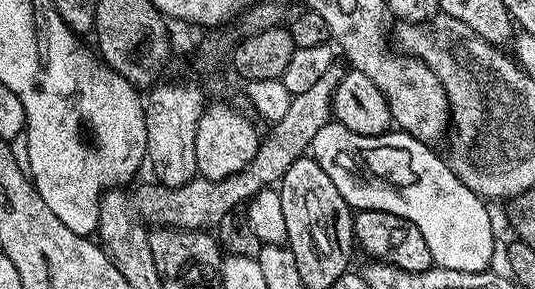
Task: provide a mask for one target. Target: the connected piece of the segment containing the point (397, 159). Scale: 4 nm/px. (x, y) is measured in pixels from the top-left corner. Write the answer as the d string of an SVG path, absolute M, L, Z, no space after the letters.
M331 119L330 123L320 126L316 138L312 138L309 155L313 156L314 161L320 166L320 170L324 170L324 174L328 174L328 178L332 178L336 190L340 190L344 202L348 202L351 209L384 210L388 214L396 214L400 218L412 222L412 226L416 226L416 230L420 230L420 234L424 234L424 242L428 242L428 250L432 254L434 264L437 265L437 267L447 268L448 270L460 270L461 272L485 272L489 269L492 256L496 251L496 244L494 244L494 224L490 221L489 210L486 209L489 208L487 201L483 200L482 197L478 196L472 190L468 190L468 186L464 186L464 182L460 182L460 178L456 178L456 174L450 169L449 163L447 163L443 157L441 160L441 158L433 152L434 150L431 145L401 130L387 130L378 136L365 136L364 134L356 134L352 130L348 130L348 126L344 126L338 120Z

